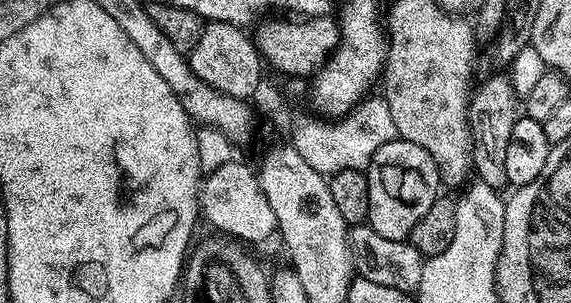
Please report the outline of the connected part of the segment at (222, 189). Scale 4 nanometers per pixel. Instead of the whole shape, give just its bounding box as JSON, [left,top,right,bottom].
[198,158,277,245]

